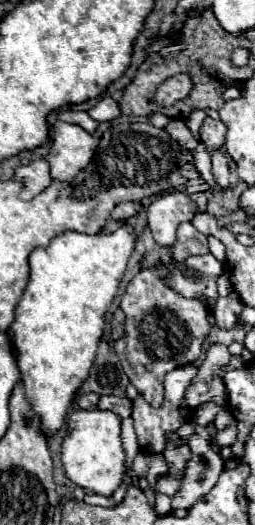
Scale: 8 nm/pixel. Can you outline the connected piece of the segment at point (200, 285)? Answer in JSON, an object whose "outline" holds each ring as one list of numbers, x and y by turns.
{"outline":[[212,254,190,256,182,264,170,264,170,274,164,284,174,288,180,294,188,294,192,298,204,300,210,308,214,308,218,298,216,280,222,274,222,262]]}

